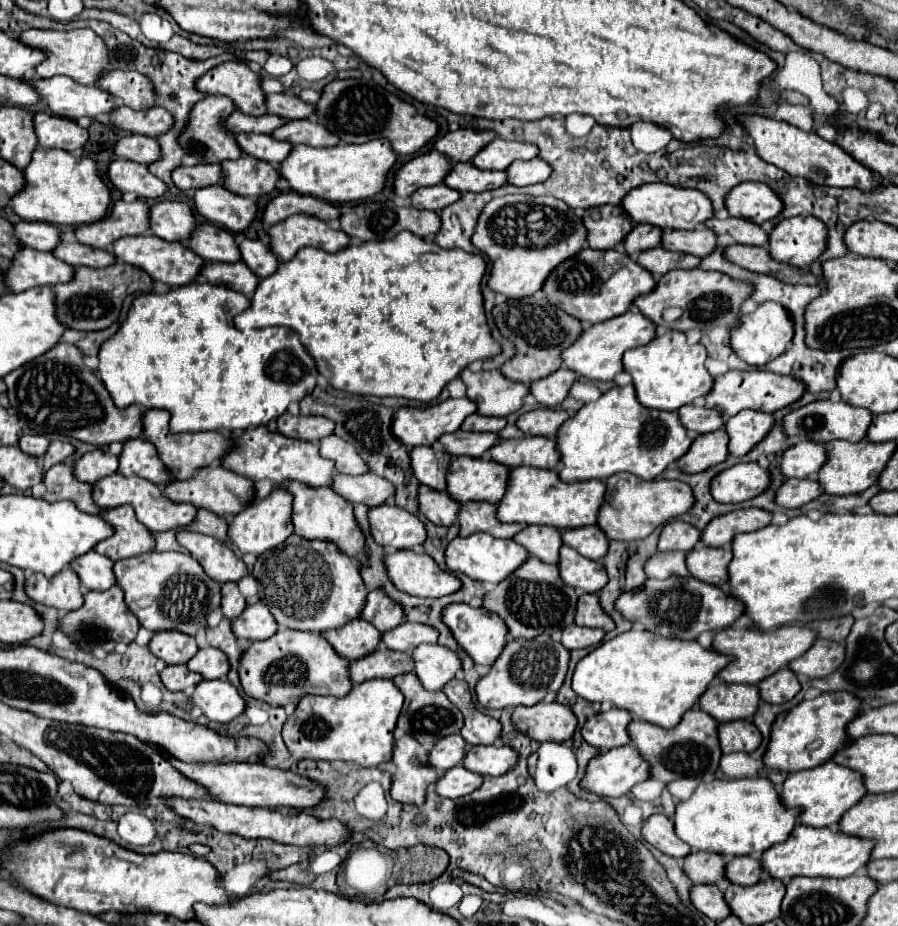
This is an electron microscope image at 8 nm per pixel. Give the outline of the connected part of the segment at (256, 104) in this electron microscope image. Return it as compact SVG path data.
M225 62L209 70L197 82L207 94L223 94L237 102L237 108L251 116L267 114L265 98L267 94L261 88L261 76L251 70L245 62Z

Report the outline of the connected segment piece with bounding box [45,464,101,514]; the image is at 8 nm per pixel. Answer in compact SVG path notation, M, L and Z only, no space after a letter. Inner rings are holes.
M55 464L45 472L45 486L47 502L59 502L59 500L71 500L77 504L79 510L87 514L99 514L101 508L93 502L93 484L77 482L73 476L73 468L67 464Z

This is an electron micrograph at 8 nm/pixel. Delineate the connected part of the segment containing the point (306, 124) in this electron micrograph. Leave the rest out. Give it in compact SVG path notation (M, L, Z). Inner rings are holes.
M289 120L285 126L273 132L273 138L287 140L291 144L307 144L307 146L337 146L339 138L329 134L321 124L311 120Z

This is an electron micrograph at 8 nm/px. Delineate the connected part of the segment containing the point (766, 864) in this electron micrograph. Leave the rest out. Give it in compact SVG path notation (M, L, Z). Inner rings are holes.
M797 826L793 834L783 844L771 846L763 854L763 868L773 878L785 876L825 876L825 878L847 878L853 876L859 868L865 868L871 860L871 850L875 842L869 838L857 838L851 834L843 834L837 828L813 828L813 826Z

